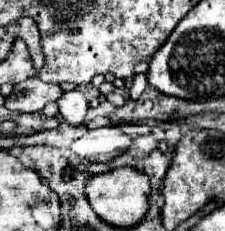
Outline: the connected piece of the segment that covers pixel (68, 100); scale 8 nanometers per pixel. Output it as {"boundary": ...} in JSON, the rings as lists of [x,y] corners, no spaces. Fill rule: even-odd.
{"boundary":[[[74,89],[74,91],[66,91],[58,101],[58,111],[60,115],[72,123],[72,125],[80,125],[86,117],[86,111],[88,111],[88,103],[86,103],[86,97],[82,91]]]}

